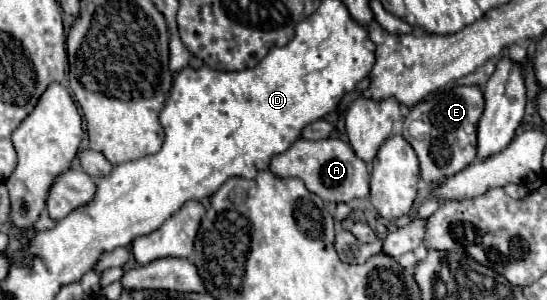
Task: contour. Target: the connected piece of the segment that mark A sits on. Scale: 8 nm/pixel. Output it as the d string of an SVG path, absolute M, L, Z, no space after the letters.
M297 139L285 153L273 157L269 169L277 177L299 177L303 179L305 187L319 195L323 201L331 203L349 203L357 197L365 197L369 193L369 177L365 161L361 161L353 147L341 139L319 139L319 141L305 141Z

